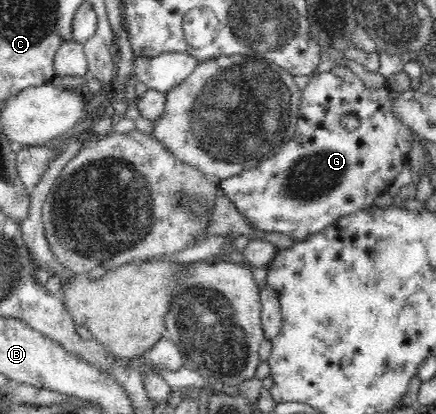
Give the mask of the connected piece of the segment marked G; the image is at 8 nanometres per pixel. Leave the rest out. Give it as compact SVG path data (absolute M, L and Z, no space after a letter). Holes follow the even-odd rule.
M342 65L334 66L330 71L326 73L313 74L310 77L305 78L302 83L302 99L298 111L298 119L295 124L294 135L287 139L286 143L278 150L276 155L271 156L270 159L266 159L262 163L259 163L256 167L244 170L240 175L229 177L217 181L220 191L235 204L235 207L240 211L244 217L250 220L250 223L256 229L262 229L262 231L278 231L278 233L284 233L284 235L290 235L291 239L306 239L308 235L312 233L318 233L325 227L328 227L330 223L334 223L336 219L344 217L344 215L350 215L356 211L370 208L374 204L376 197L384 194L395 177L398 177L402 173L402 169L406 164L406 155L410 151L410 140L414 136L410 128L406 128L398 118L394 118L394 114L390 112L390 89L388 87L370 90L366 88L366 85L358 78L350 69L342 67ZM354 111L358 117L360 117L360 125L353 131L347 131L340 126L340 117L344 113Z

